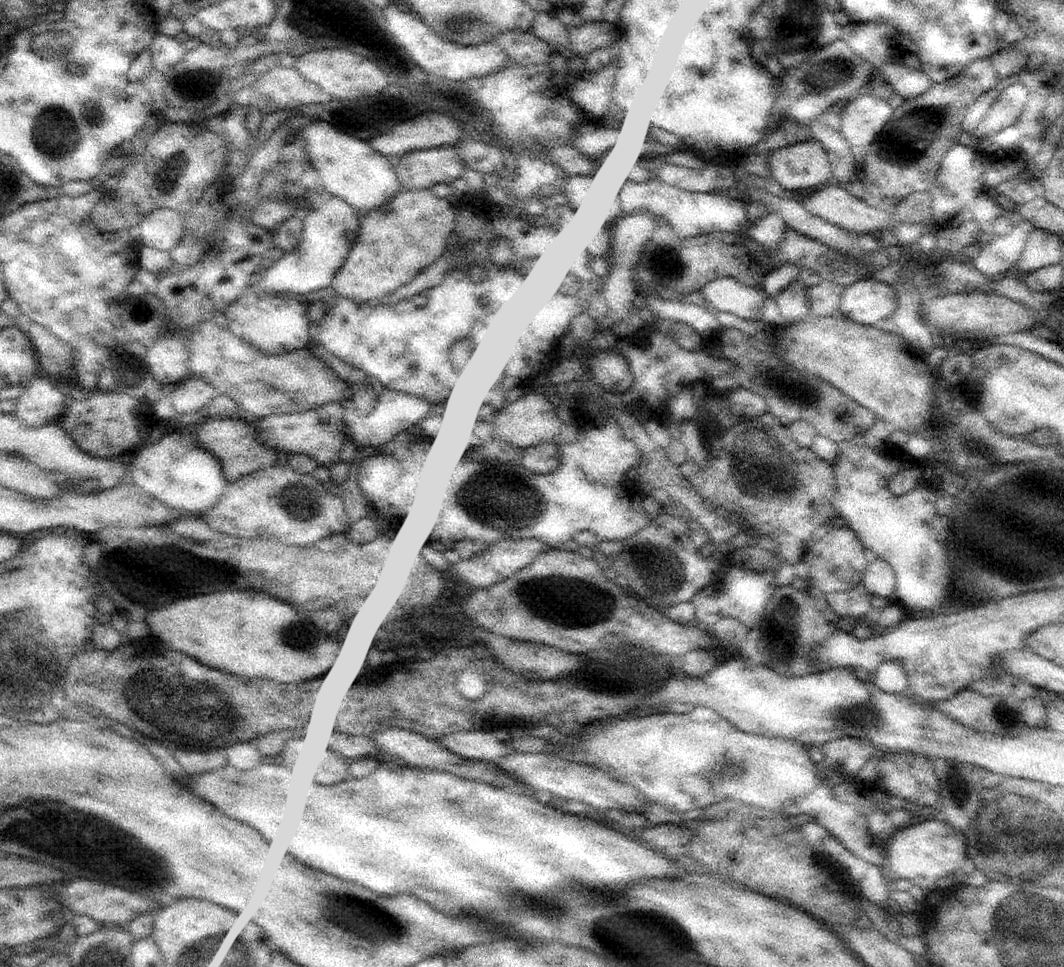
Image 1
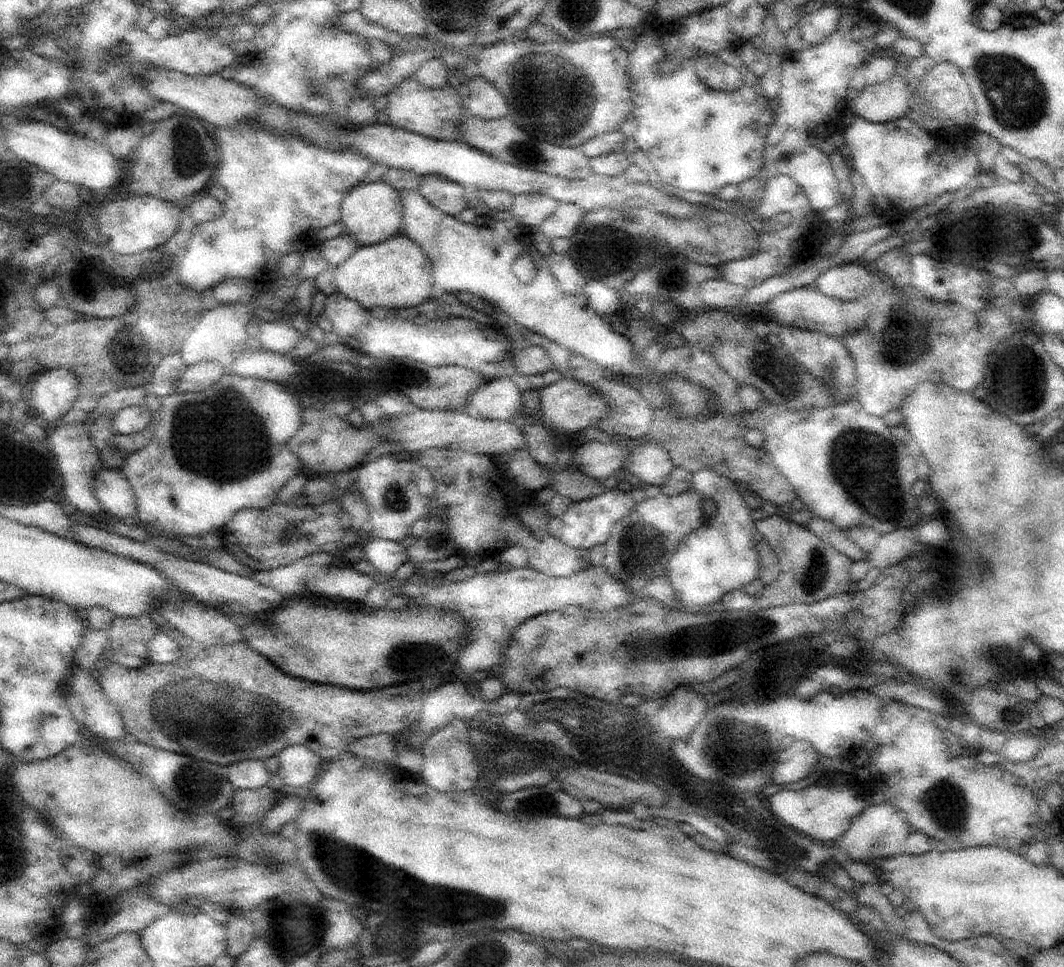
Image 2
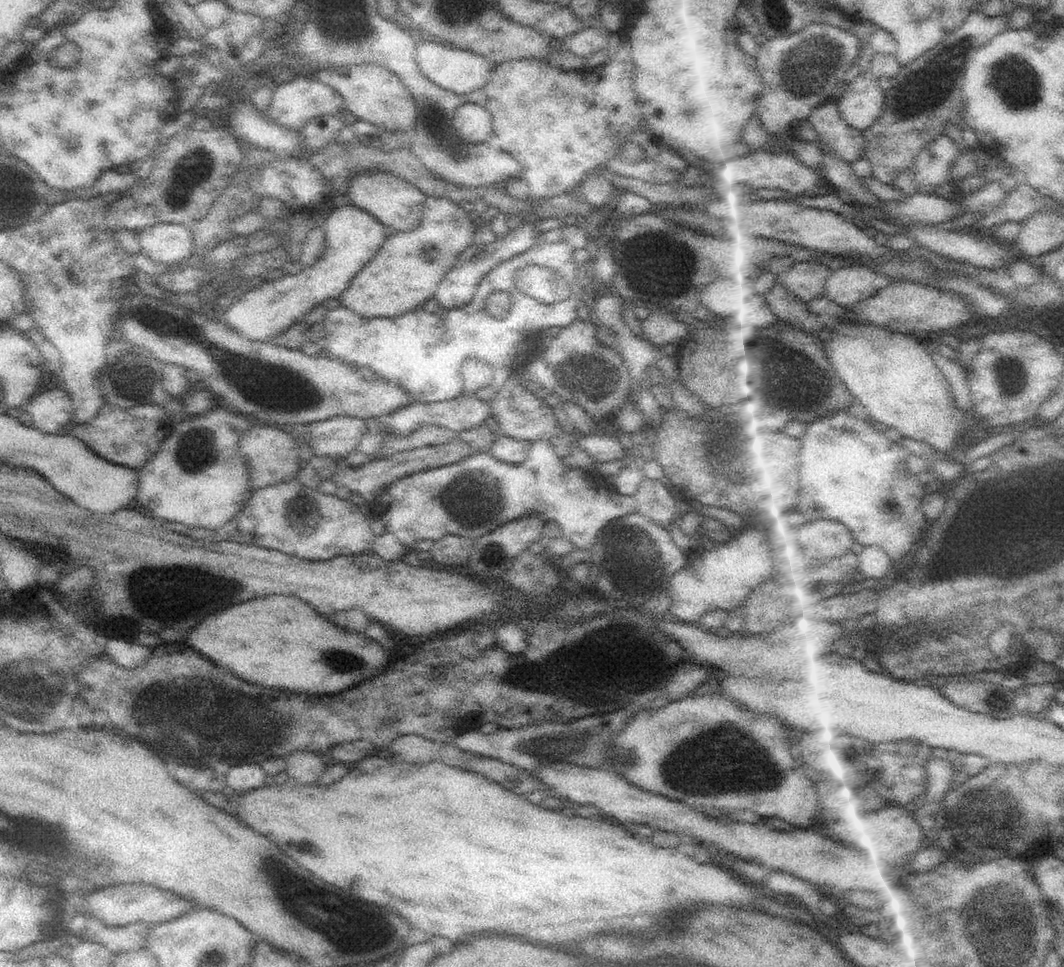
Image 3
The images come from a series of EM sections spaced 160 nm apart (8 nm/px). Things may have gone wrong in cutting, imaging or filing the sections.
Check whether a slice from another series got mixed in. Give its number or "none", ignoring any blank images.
none

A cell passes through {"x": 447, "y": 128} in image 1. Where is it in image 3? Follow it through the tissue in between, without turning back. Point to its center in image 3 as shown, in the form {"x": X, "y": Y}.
{"x": 472, "y": 124}

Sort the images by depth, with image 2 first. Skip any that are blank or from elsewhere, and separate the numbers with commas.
2, 3, 1

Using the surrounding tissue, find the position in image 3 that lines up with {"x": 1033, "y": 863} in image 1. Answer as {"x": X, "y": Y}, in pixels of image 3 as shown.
{"x": 1006, "y": 844}

